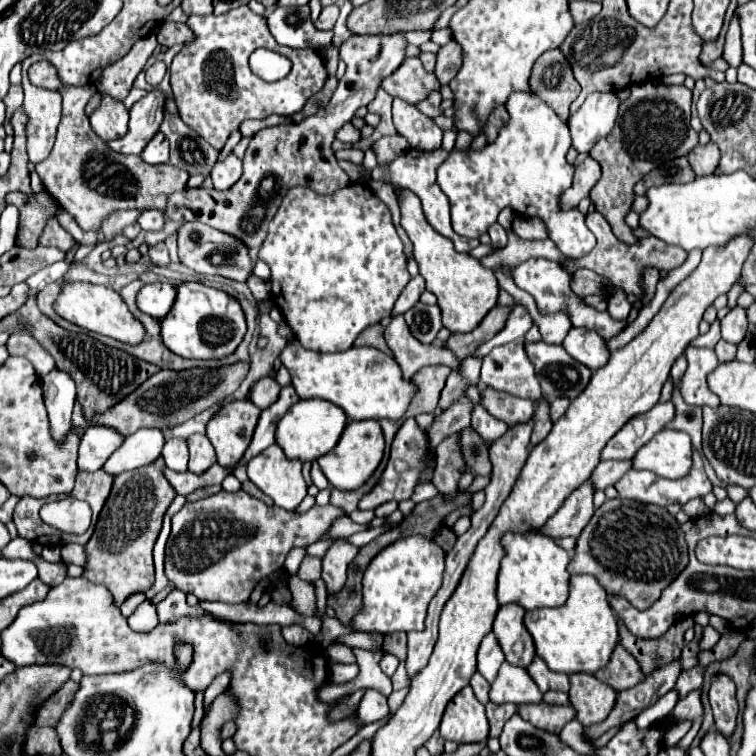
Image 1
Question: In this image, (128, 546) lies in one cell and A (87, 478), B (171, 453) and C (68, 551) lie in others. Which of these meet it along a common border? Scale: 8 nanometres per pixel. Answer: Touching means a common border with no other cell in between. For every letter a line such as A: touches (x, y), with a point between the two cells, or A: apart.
A: touches (106, 499)
B: touches (163, 460)
C: touches (86, 555)

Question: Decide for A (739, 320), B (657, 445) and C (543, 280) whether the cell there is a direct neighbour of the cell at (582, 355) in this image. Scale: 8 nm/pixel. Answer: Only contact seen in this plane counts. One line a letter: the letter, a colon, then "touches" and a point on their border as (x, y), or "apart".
A: apart
B: apart
C: touches (592, 329)

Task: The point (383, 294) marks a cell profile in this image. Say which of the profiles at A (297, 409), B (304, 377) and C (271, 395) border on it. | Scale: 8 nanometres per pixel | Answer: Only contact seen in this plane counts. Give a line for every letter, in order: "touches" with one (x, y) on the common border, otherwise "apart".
A: apart
B: touches (319, 351)
C: apart

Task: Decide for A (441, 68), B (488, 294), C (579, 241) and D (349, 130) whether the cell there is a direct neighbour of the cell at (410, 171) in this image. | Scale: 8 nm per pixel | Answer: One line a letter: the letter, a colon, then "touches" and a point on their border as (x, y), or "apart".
A: apart
B: touches (430, 223)
C: touches (449, 202)
D: apart

